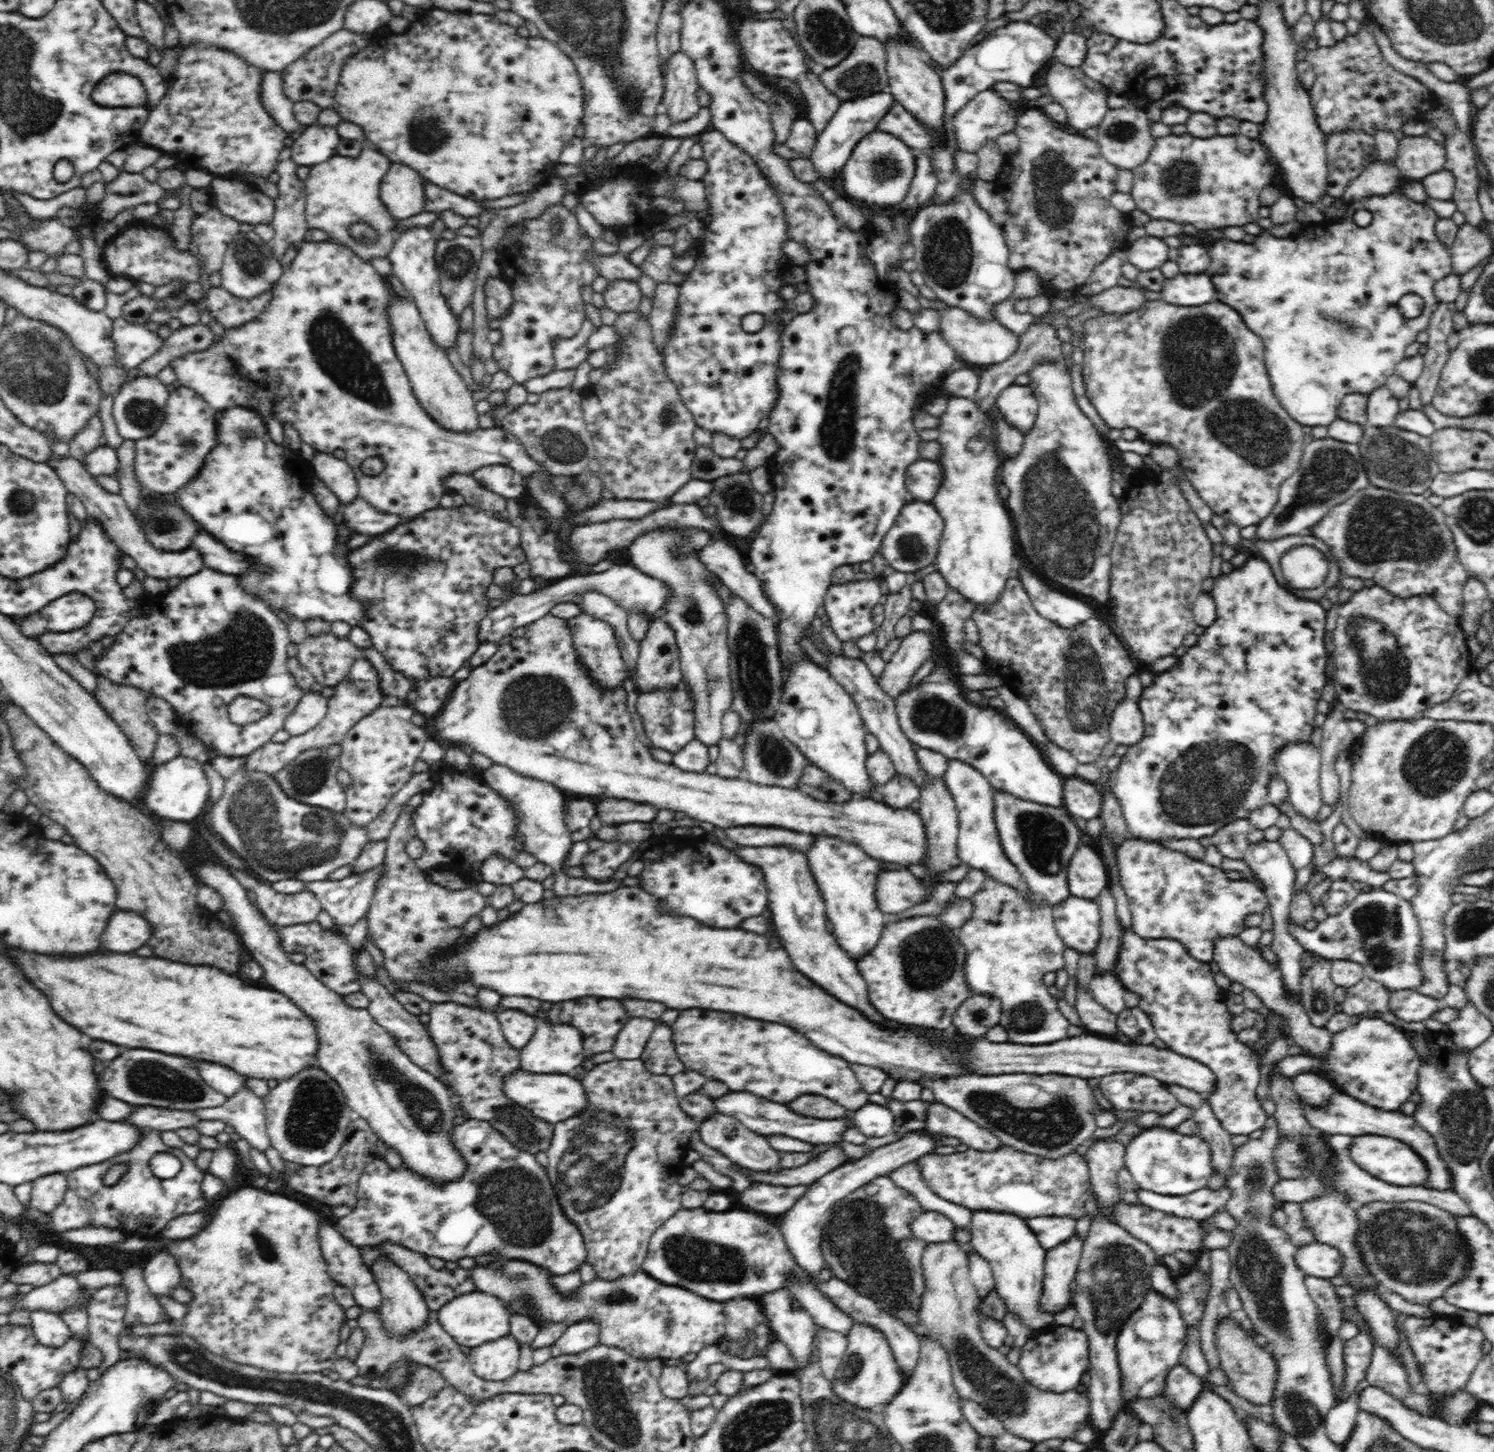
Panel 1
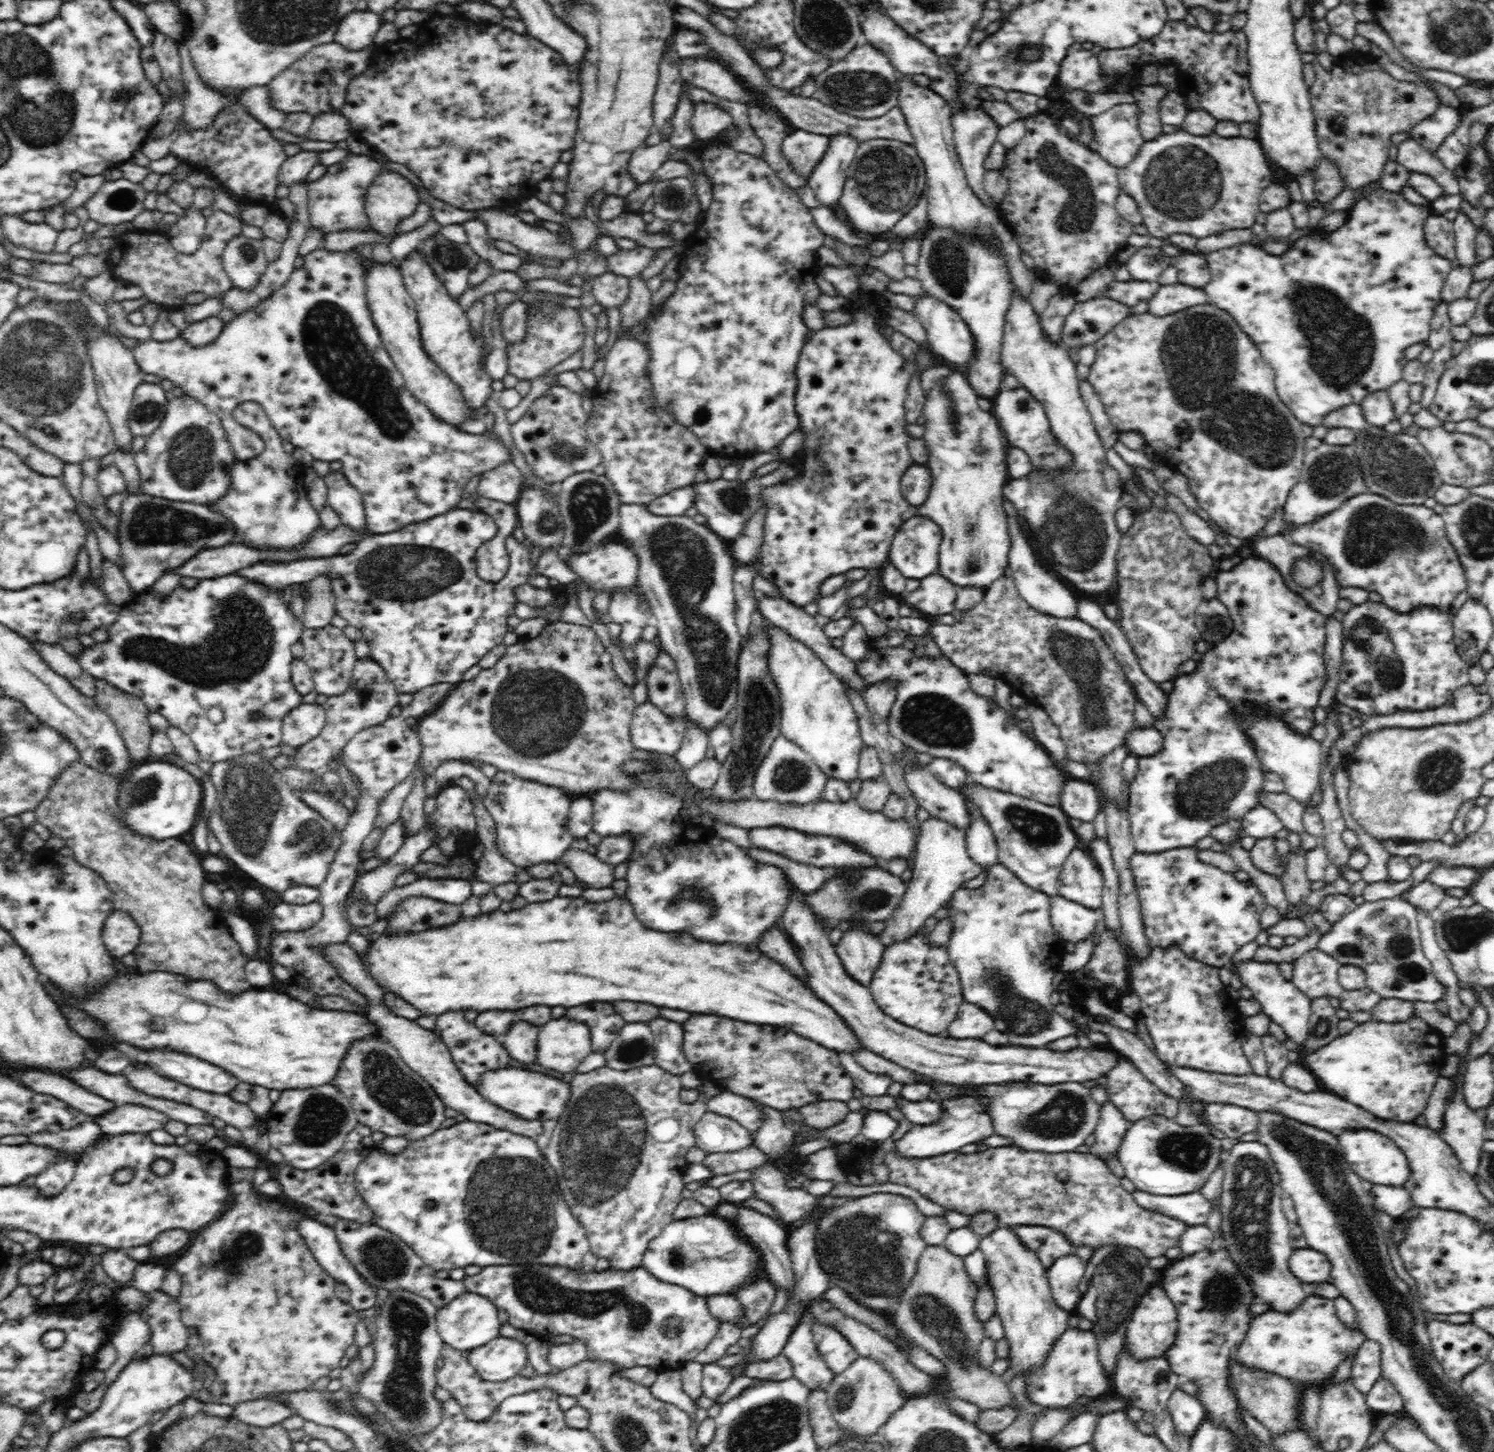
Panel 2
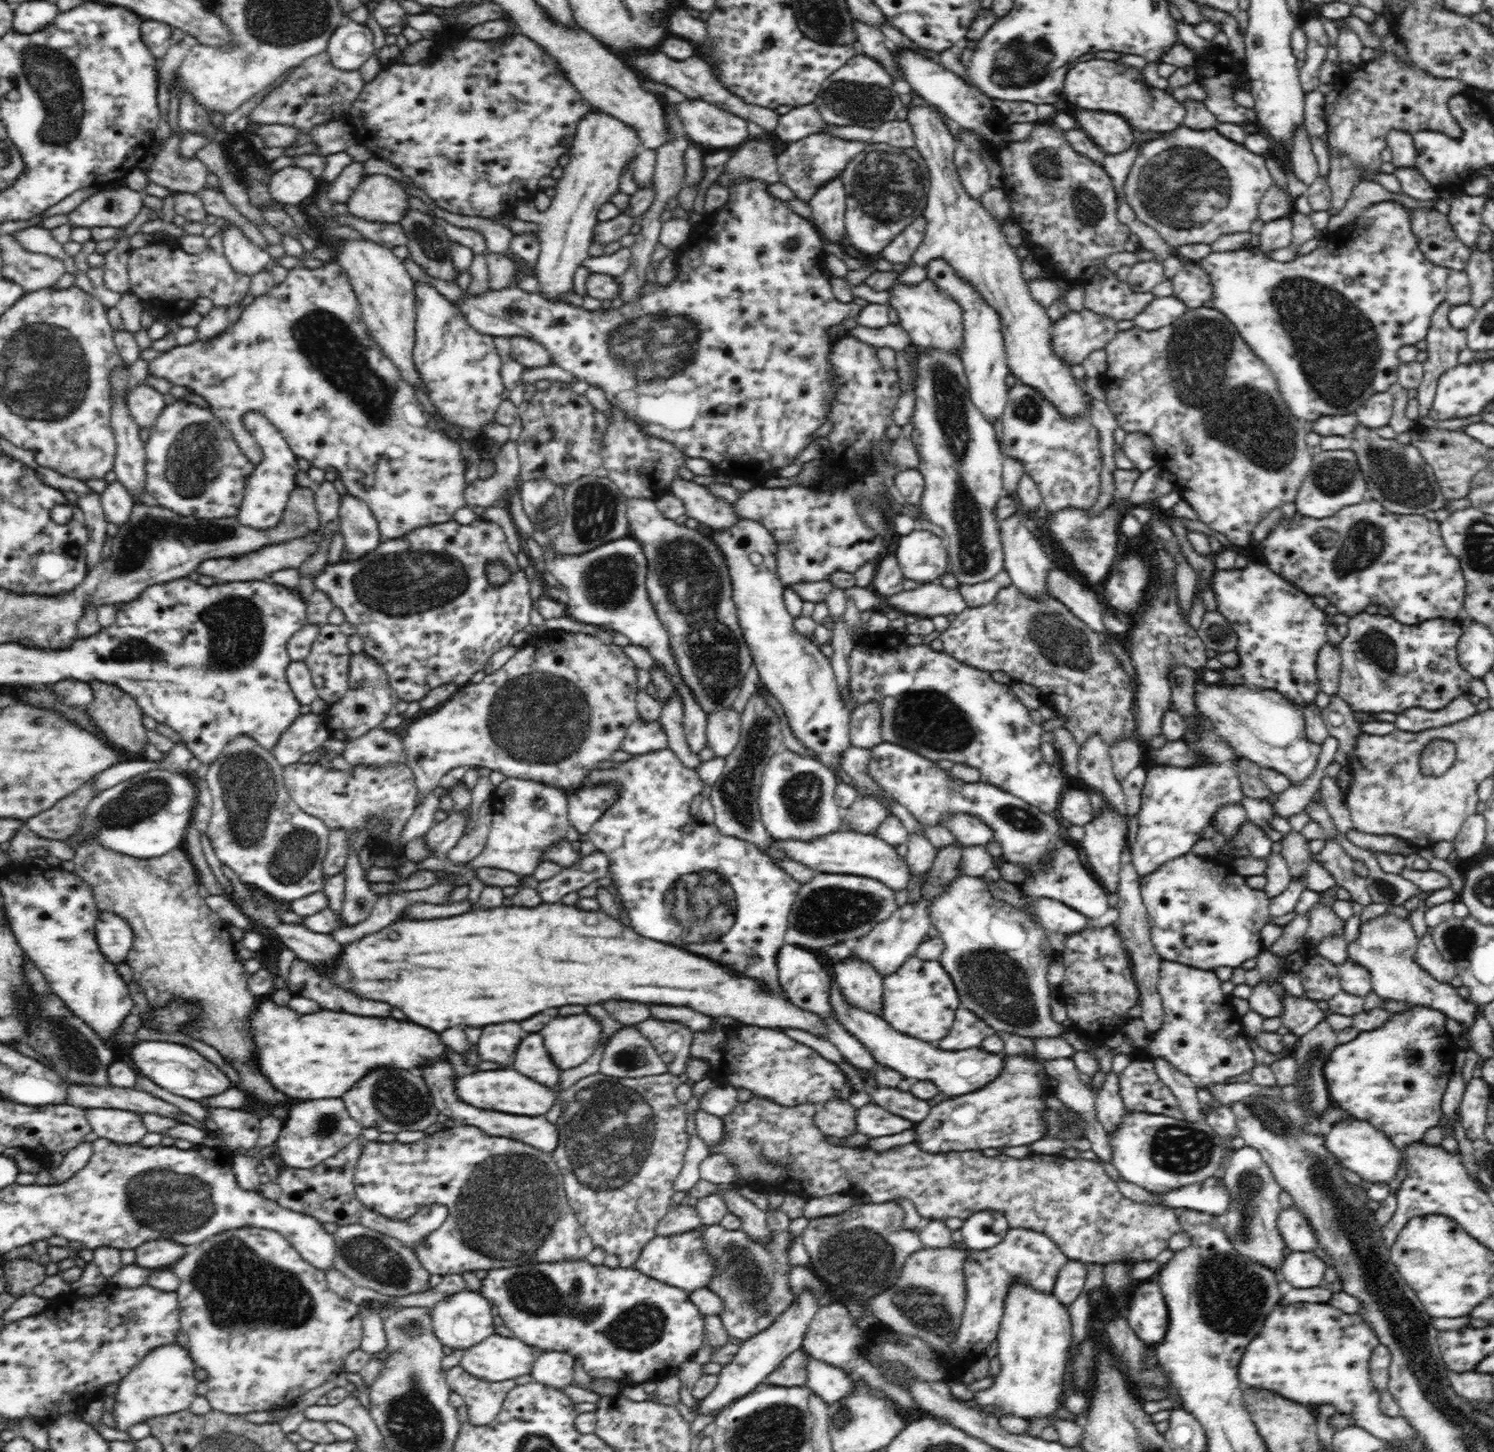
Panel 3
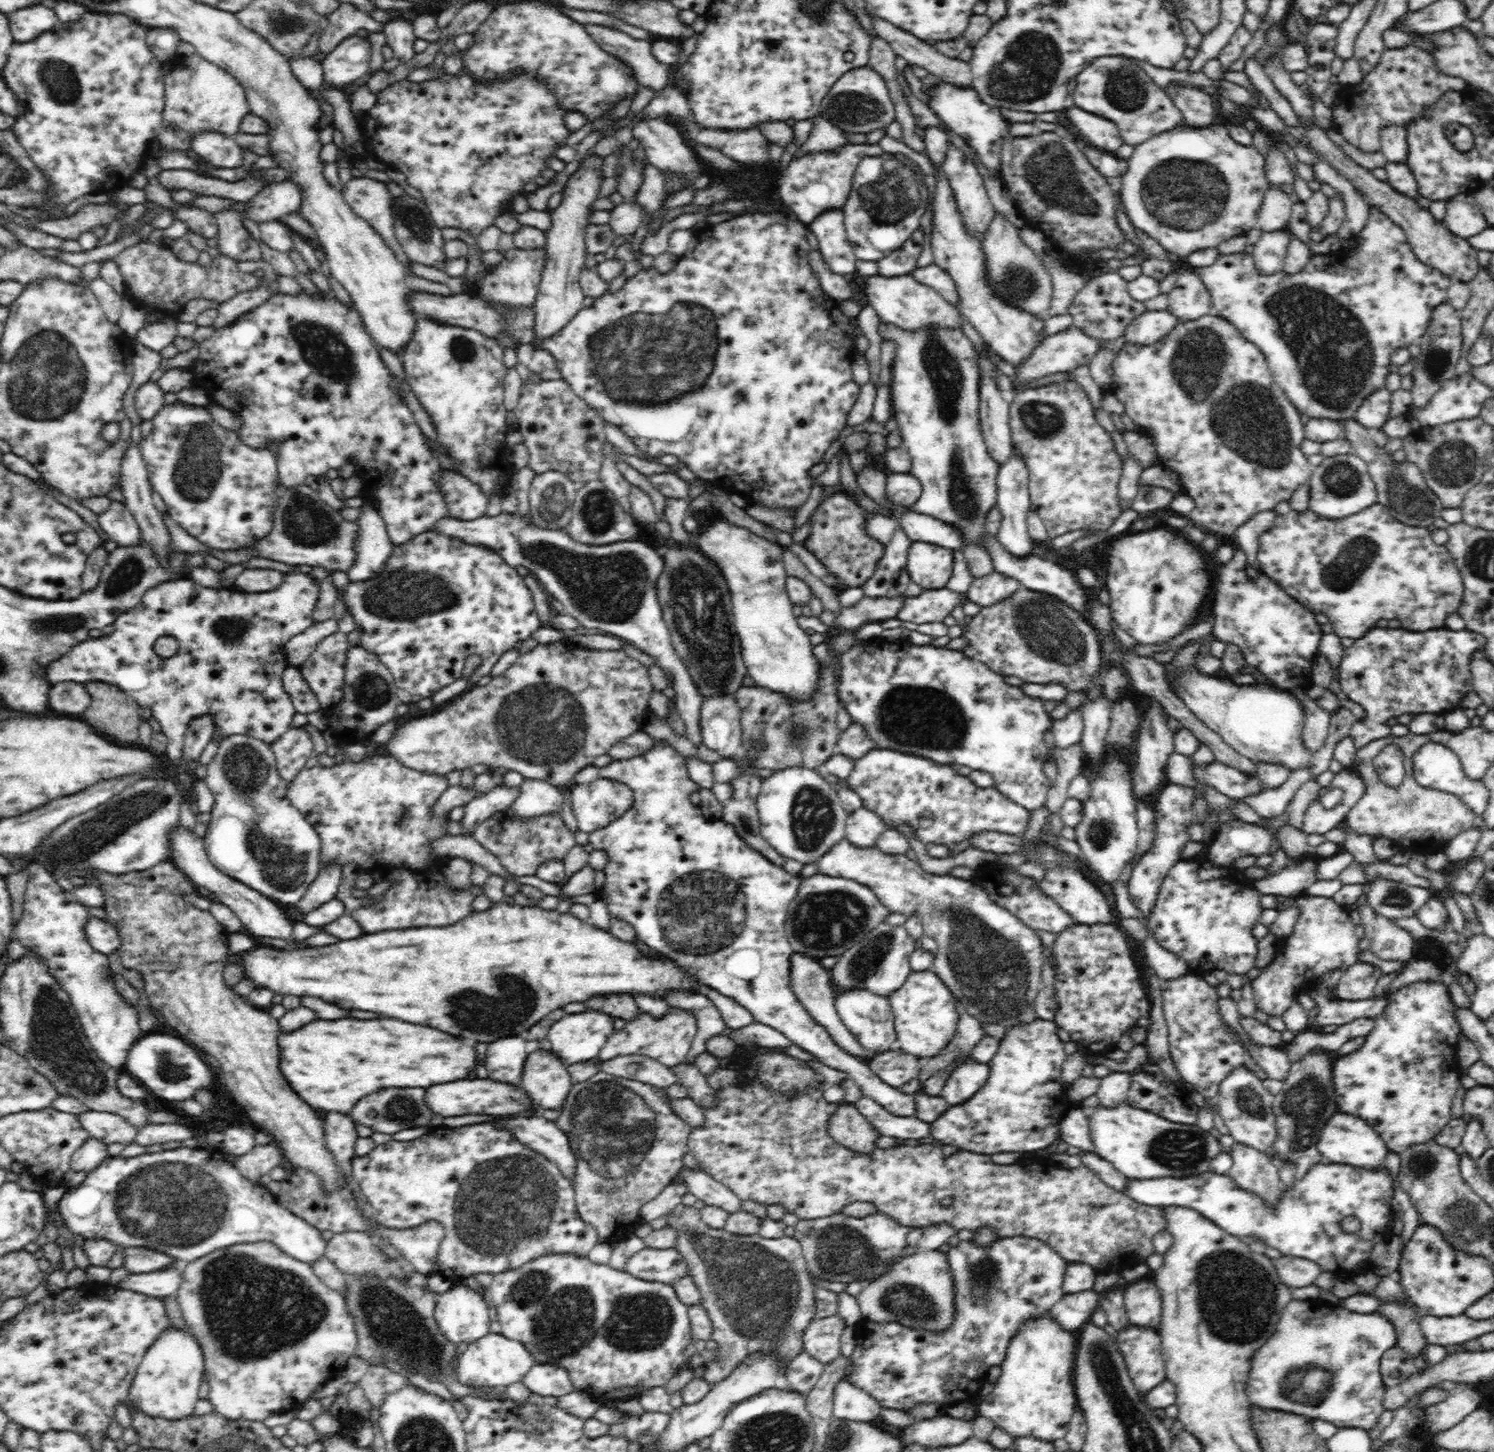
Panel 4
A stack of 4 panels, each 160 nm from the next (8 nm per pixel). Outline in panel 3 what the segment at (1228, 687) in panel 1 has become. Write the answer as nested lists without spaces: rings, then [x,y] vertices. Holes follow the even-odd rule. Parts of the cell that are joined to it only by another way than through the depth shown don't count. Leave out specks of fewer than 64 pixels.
[[[1248,563],[1244,568],[1224,568],[1213,572],[1210,586],[1216,595],[1218,613],[1232,625],[1237,637],[1237,652],[1240,663],[1236,668],[1221,670],[1223,680],[1216,685],[1244,685],[1259,689],[1276,691],[1298,707],[1304,708],[1315,702],[1318,694],[1318,672],[1316,669],[1317,654],[1328,644],[1329,618],[1313,604],[1313,598],[1298,590],[1272,572],[1264,563]],[[1199,711],[1198,722],[1189,726],[1186,719],[1186,728],[1184,742],[1200,757],[1198,764],[1190,768],[1159,764],[1146,772],[1137,816],[1137,837],[1130,850],[1139,879],[1153,874],[1156,868],[1167,864],[1168,860],[1188,854],[1201,839],[1204,828],[1212,824],[1219,808],[1225,804],[1238,804],[1245,795],[1235,769],[1242,758],[1234,748],[1216,735],[1214,728]]]

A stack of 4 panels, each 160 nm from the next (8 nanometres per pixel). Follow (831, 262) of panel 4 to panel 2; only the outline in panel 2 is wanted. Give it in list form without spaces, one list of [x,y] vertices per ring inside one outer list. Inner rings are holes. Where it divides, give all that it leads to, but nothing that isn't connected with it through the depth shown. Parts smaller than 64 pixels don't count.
[[[848,135],[830,137],[831,142],[824,159],[812,170],[807,186],[814,191],[819,206],[834,207],[841,200],[847,180],[848,167],[855,160],[858,140]]]

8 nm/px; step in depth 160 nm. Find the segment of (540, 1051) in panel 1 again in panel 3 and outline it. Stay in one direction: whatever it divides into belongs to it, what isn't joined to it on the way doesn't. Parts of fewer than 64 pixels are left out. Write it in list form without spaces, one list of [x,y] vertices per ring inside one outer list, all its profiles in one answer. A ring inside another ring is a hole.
[[[588,1014],[554,1018],[542,1030],[548,1055],[563,1071],[586,1062],[600,1044],[600,1034],[600,1022]]]

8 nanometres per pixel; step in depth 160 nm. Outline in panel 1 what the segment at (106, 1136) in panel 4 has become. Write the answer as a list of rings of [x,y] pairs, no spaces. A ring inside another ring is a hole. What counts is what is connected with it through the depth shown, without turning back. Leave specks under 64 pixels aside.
[[[138,1106],[128,1116],[128,1122],[138,1128],[144,1126],[144,1128],[164,1132],[164,1130],[176,1130],[176,1128],[195,1128],[198,1118],[186,1110]]]

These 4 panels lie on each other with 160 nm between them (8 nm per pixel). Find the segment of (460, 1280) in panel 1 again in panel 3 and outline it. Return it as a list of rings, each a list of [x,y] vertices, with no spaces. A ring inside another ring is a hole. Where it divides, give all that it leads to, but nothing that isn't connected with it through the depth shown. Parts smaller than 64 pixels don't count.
[[[358,1224],[339,1227],[334,1237],[337,1253],[334,1255],[333,1266],[356,1286],[371,1288],[390,1297],[405,1297],[418,1293],[421,1288],[428,1290],[429,1272],[423,1267],[415,1251],[399,1240]]]

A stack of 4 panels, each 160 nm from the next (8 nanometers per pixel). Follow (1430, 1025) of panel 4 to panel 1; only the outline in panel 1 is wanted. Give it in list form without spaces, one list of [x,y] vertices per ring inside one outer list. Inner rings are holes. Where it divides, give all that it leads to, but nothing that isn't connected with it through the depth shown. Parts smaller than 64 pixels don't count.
[[[1380,1016],[1358,1020],[1348,1028],[1331,1033],[1330,1048],[1325,1055],[1313,1057],[1308,1054],[1286,1056],[1272,1065],[1270,1080],[1276,1073],[1285,1079],[1292,1079],[1300,1073],[1320,1073],[1338,1089],[1364,1104],[1384,1111],[1401,1111],[1402,1106],[1410,1101],[1410,1096],[1417,1092],[1418,1070],[1422,1059],[1412,1047],[1402,1028],[1380,1019]]]

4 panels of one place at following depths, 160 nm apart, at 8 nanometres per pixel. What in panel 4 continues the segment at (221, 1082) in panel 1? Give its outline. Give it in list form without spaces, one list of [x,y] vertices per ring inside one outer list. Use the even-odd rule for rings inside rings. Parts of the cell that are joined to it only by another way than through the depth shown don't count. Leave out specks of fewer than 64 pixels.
[[[177,1034],[141,1036],[128,1051],[126,1072],[160,1099],[186,1100],[194,1098],[197,1090],[217,1085],[217,1076],[204,1061],[200,1051]]]

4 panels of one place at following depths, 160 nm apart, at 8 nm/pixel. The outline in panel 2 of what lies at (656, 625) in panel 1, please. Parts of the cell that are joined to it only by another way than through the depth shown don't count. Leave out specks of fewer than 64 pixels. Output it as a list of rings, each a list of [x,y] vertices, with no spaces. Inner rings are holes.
[[[664,649],[645,678],[648,700],[666,716],[685,716],[683,688],[672,656]]]

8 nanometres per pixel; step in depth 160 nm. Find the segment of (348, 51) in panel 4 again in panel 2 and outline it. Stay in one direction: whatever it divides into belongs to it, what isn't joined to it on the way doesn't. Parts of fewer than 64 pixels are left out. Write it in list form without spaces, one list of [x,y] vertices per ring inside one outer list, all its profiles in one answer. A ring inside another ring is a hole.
[[[371,10],[352,11],[338,24],[333,41],[348,50],[362,50],[373,46],[374,36],[385,22],[380,14]]]

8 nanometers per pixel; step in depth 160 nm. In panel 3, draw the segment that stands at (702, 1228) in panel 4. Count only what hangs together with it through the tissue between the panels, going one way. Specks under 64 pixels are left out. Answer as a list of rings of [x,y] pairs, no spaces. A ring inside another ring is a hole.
[[[721,1225],[702,1226],[703,1245],[715,1260],[717,1272],[708,1283],[707,1289],[714,1292],[723,1302],[720,1311],[726,1339],[736,1339],[737,1343],[748,1340],[766,1330],[776,1318],[794,1302],[796,1293],[790,1289],[790,1258],[788,1248],[796,1237],[789,1231],[775,1232],[769,1241],[756,1241],[744,1230],[730,1230]]]

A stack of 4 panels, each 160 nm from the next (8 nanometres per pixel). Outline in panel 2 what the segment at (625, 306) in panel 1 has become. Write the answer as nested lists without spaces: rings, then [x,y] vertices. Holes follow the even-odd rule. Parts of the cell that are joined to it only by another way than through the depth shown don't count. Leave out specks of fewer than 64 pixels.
[[[606,272],[592,278],[591,286],[595,301],[606,308],[623,305],[630,292],[630,279]]]

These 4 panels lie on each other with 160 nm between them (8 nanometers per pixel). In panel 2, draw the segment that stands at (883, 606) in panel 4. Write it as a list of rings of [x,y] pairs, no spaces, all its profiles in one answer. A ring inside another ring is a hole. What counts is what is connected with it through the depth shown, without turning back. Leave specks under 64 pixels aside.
[[[931,574],[920,579],[919,587],[904,596],[906,604],[926,615],[952,615],[962,622],[963,613],[955,608],[956,585],[941,574]]]

